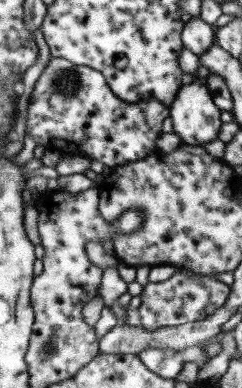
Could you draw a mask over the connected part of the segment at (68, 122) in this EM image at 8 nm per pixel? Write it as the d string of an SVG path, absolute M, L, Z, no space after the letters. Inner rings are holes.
M51 57L49 65L45 67L44 71L41 73L39 79L35 83L33 92L31 93L29 106L27 107L25 134L29 133L31 135L36 143L36 146L44 146L46 149L54 149L72 156L91 158L92 160L97 160L103 163L107 167L117 167L118 165L125 165L126 163L132 161L145 159L146 157L156 153L158 151L157 139L161 137L161 127L163 126L163 121L167 117L170 117L170 110L167 108L167 105L164 105L157 97L136 103L121 100L112 91L108 80L105 76L103 76L102 72L99 72L97 69L91 67L73 64L64 58Z

